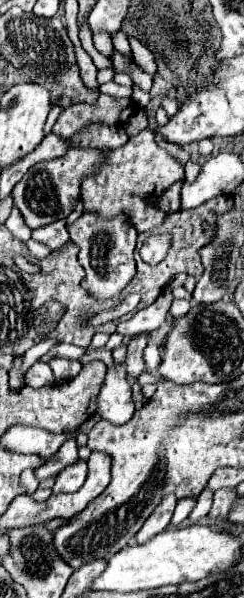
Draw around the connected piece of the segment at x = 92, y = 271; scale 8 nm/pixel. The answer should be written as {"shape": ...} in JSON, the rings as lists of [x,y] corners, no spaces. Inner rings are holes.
{"shape":[[[83,213],[75,223],[67,225],[67,231],[69,239],[81,247],[79,263],[87,273],[81,287],[91,291],[95,299],[117,297],[135,275],[135,227],[127,225],[127,217],[111,217],[111,221],[107,221],[103,217],[95,217],[95,213]]]}

